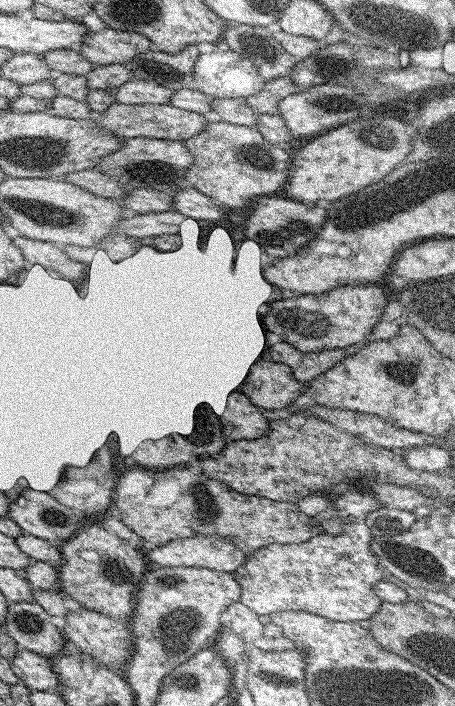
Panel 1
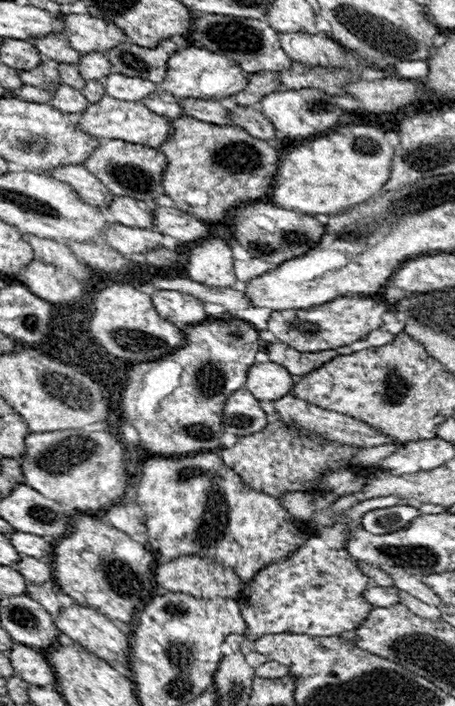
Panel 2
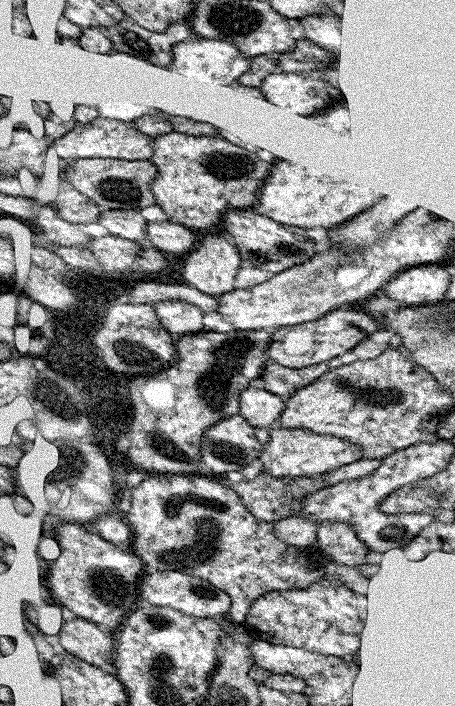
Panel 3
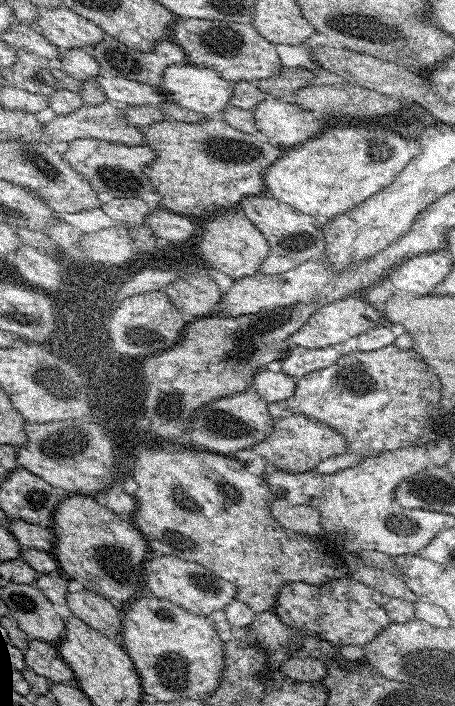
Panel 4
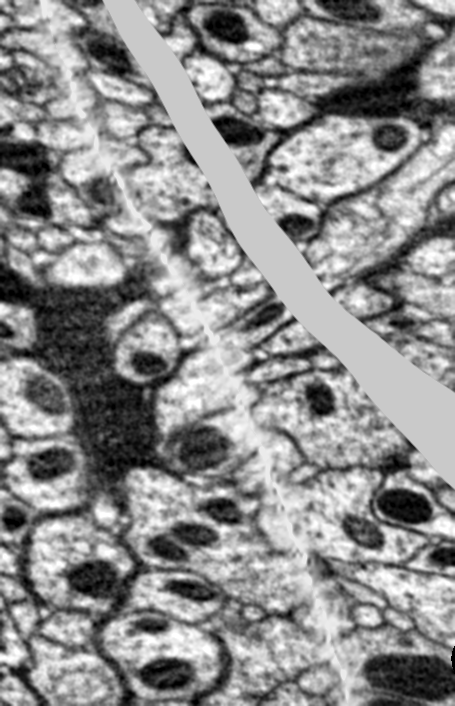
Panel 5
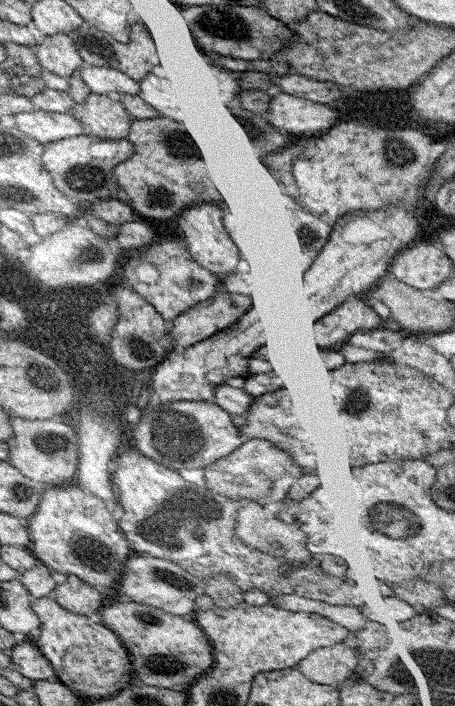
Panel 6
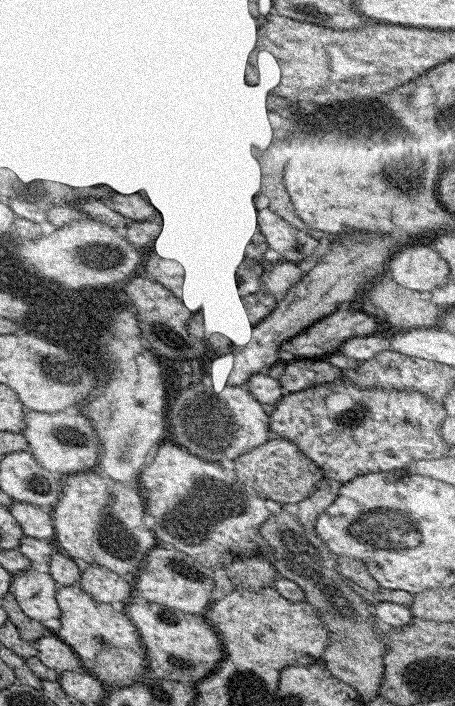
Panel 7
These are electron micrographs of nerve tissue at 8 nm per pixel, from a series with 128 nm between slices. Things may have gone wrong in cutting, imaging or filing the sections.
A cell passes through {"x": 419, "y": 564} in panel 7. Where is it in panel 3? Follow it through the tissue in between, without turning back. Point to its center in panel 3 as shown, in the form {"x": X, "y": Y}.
{"x": 358, "y": 500}

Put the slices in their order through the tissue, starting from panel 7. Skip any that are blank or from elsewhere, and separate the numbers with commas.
7, 6, 5, 4, 3, 2, 1

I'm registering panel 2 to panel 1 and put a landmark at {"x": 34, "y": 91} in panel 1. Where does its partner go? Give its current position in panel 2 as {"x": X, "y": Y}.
{"x": 36, "y": 81}

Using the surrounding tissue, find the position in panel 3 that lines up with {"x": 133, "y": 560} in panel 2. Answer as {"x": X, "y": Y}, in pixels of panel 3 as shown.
{"x": 121, "y": 574}

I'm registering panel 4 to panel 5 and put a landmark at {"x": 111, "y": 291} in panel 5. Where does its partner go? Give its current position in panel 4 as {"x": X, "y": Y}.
{"x": 115, "y": 274}

